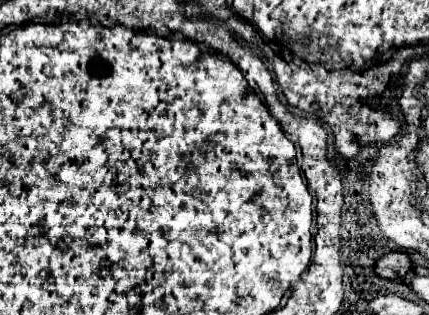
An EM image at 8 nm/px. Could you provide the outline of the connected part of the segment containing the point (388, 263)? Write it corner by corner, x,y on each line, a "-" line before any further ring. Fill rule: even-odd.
388,252
374,262
374,272
386,280
404,278
406,272
410,272
410,258
404,252

